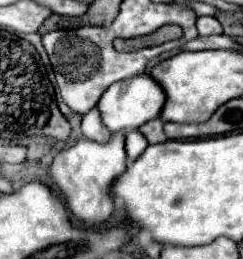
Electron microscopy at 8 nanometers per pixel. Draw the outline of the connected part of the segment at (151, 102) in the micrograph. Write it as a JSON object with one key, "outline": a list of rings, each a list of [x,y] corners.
{"outline":[[[147,73],[131,77],[131,79],[117,81],[105,91],[105,95],[101,95],[101,99],[97,103],[97,109],[101,113],[101,121],[105,123],[105,127],[111,133],[139,129],[143,123],[147,123],[159,115],[159,111],[165,103],[165,93],[161,93],[161,91],[163,89]]]}

